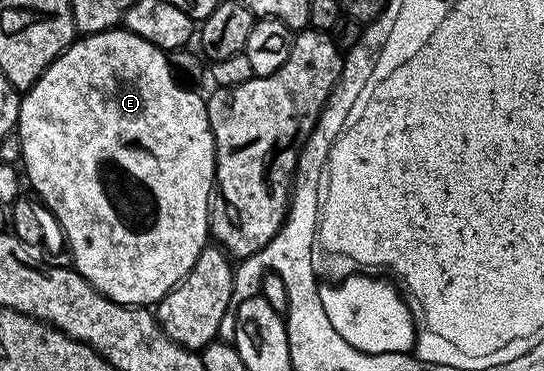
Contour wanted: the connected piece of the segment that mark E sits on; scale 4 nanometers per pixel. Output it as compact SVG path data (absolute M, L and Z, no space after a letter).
M116 27L113 29L106 29L103 33L88 33L72 41L69 48L67 48L56 61L51 62L51 66L43 72L41 79L37 79L37 83L33 83L30 89L22 94L19 102L19 123L17 132L21 139L21 151L23 152L21 165L25 170L26 180L29 182L30 188L32 185L32 187L36 189L34 192L37 194L38 200L42 201L43 204L51 210L52 215L58 219L60 227L63 228L65 245L69 250L69 257L71 253L72 259L75 260L72 261L73 268L76 269L76 271L78 271L78 273L82 275L96 291L98 291L98 293L104 293L110 301L116 301L119 305L134 305L136 307L154 306L164 297L164 295L166 295L166 293L175 288L175 286L187 276L187 272L191 270L193 263L197 263L201 251L208 248L209 214L211 211L211 198L213 196L213 190L215 189L215 140L213 139L211 124L209 123L206 100L204 100L202 96L199 98L191 89L194 88L184 87L177 80L176 74L172 70L168 54L164 52L164 50L158 49L156 45L149 43L145 39L141 39L137 35L133 35L125 27Z

